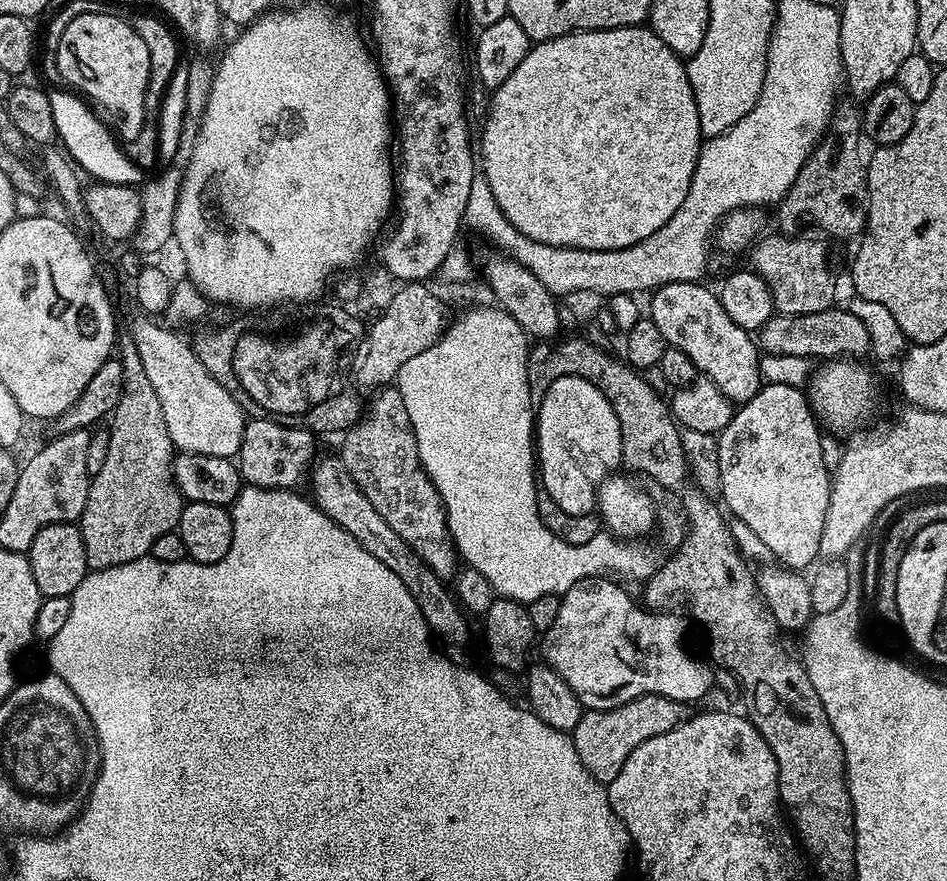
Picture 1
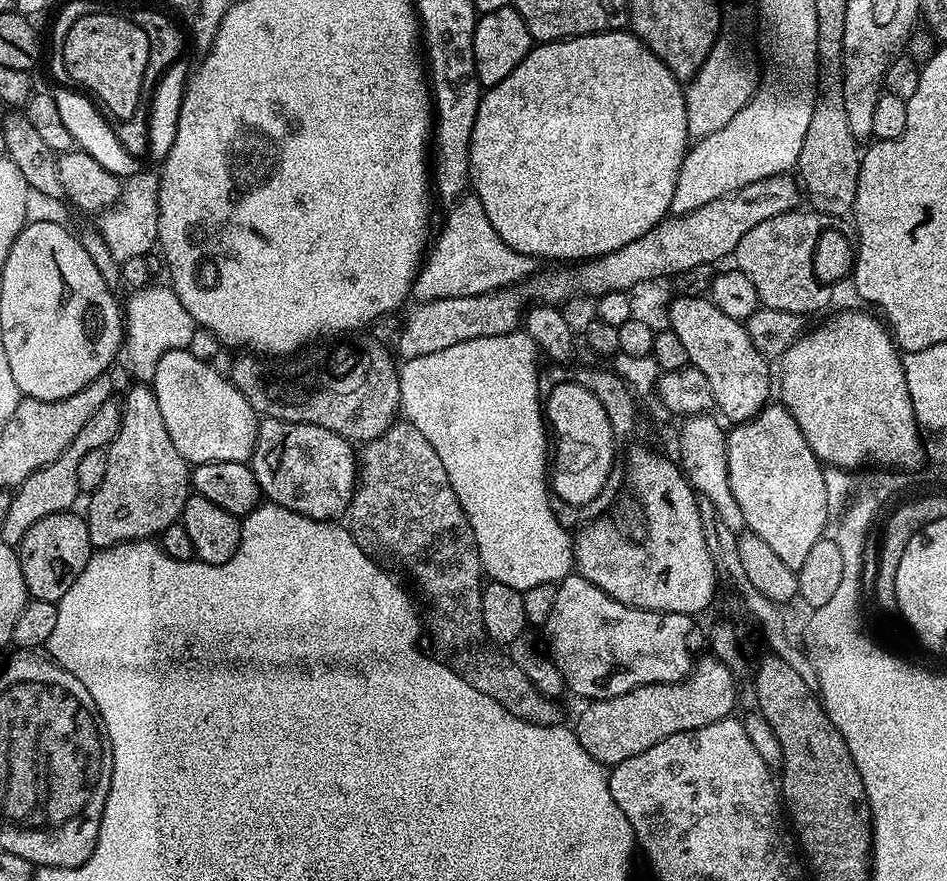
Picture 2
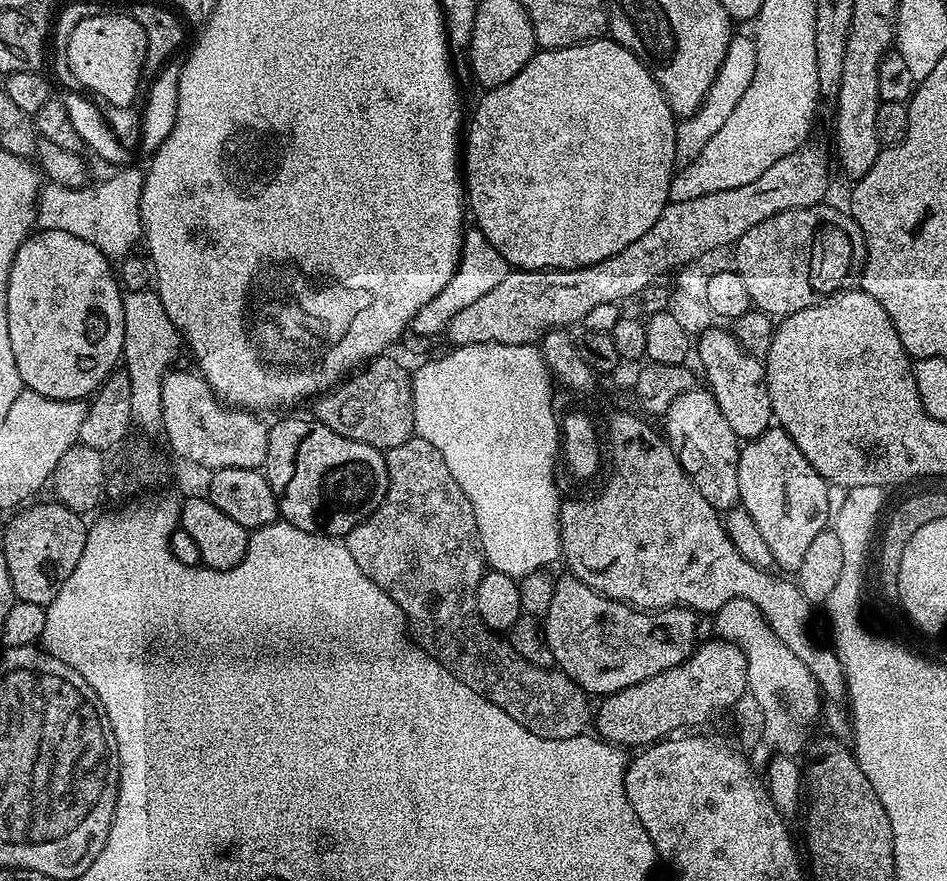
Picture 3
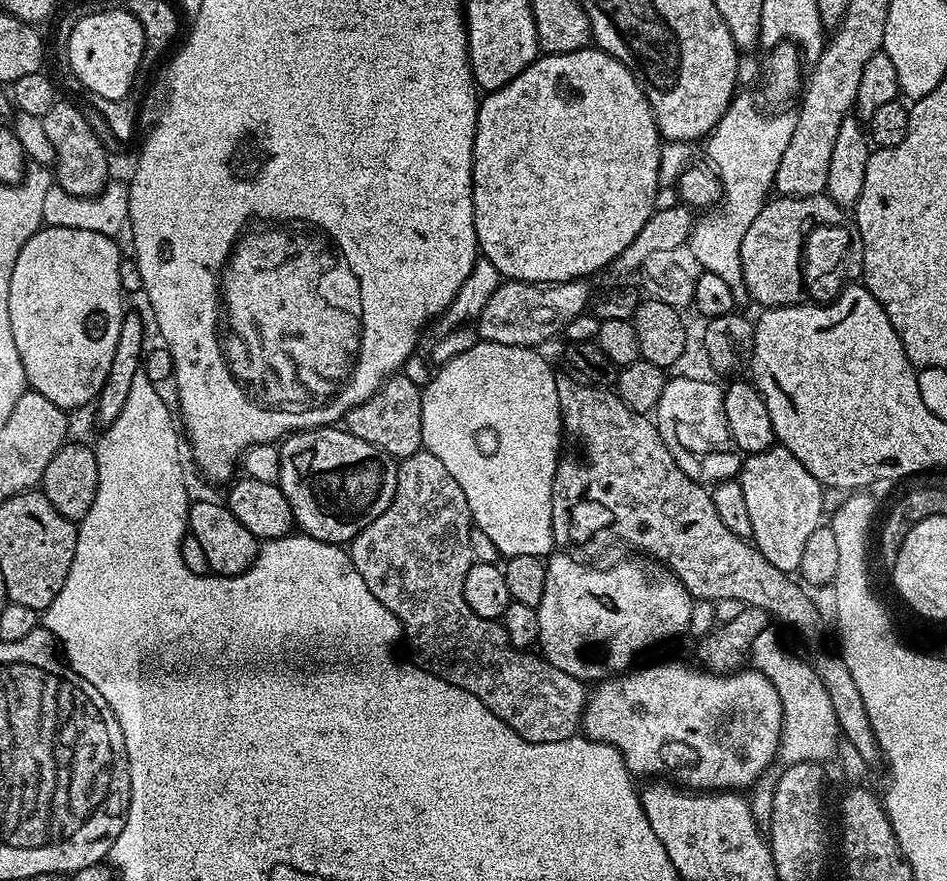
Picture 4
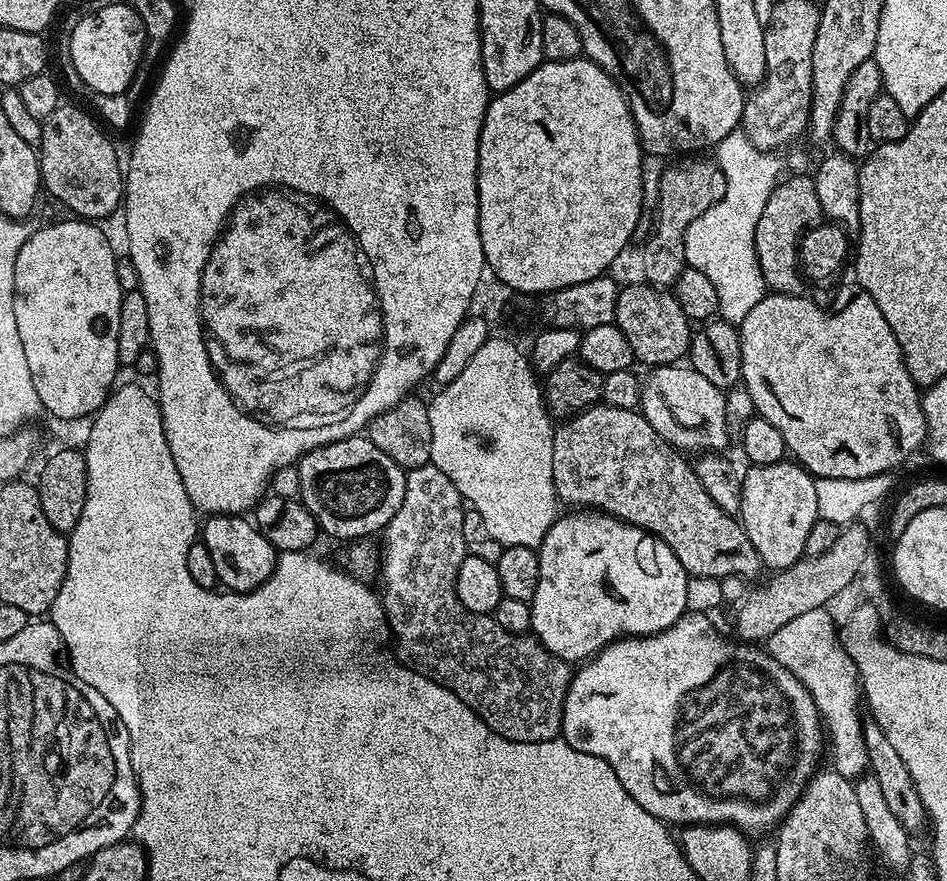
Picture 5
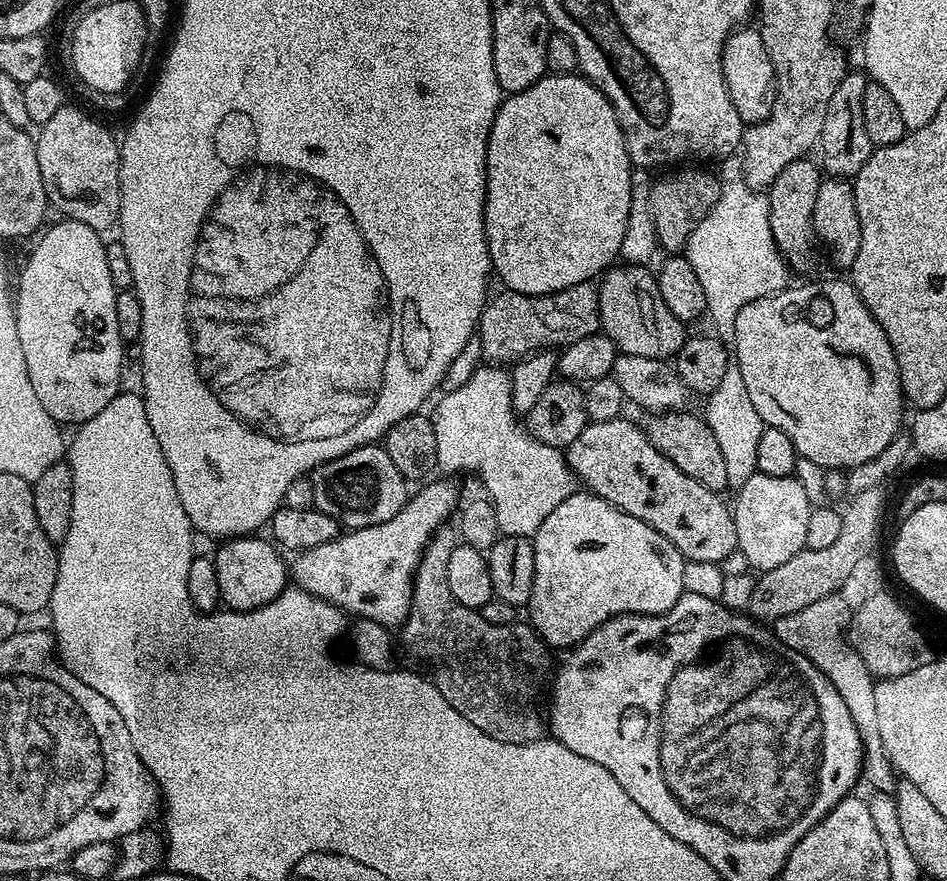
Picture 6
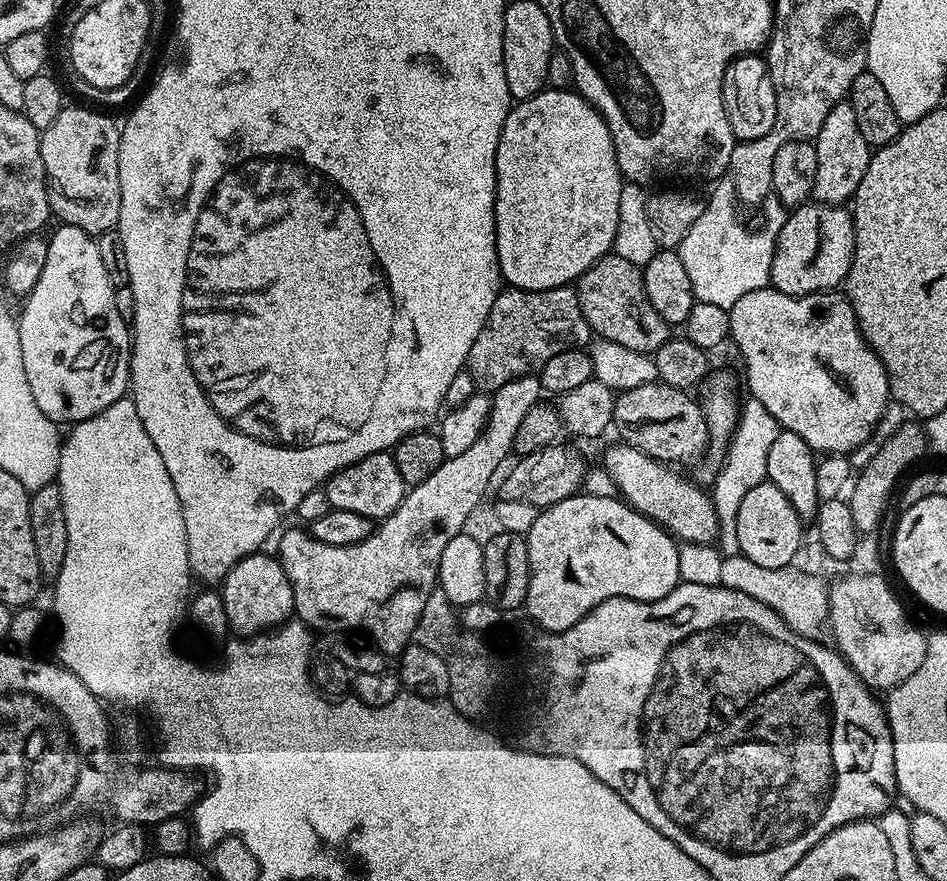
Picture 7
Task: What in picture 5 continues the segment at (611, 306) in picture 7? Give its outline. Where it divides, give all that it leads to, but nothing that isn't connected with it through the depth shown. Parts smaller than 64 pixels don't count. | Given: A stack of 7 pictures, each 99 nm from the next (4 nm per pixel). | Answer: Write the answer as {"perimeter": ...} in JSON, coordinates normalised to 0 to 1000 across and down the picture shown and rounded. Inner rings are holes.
{"perimeter":[[[683,320],[656,326],[653,334],[649,368],[661,379],[661,386],[667,394],[667,403],[683,415],[698,413],[718,413],[725,405],[727,396],[731,394],[733,380],[732,369],[725,356],[715,343],[713,335],[702,334],[696,326],[690,326]]]}

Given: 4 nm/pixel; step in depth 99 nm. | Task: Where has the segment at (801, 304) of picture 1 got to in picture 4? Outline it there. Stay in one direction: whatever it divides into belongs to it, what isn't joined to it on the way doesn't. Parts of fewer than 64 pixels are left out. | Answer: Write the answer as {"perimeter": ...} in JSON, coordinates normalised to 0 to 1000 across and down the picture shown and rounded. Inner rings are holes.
{"perimeter":[[[872,220],[864,222],[826,222],[820,221],[812,226],[805,234],[805,238],[792,252],[792,261],[788,261],[788,270],[784,270],[784,316],[793,339],[803,344],[804,351],[825,350],[835,345],[846,344],[850,339],[849,327],[851,319],[846,304],[846,291],[848,288],[849,272],[853,263],[862,255],[892,253],[892,237],[887,236]]]}

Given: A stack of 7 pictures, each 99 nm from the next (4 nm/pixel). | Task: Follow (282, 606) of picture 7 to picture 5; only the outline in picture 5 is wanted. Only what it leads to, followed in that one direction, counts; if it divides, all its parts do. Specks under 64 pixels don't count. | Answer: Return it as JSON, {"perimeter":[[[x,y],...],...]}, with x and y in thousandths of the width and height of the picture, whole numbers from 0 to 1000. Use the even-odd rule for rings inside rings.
{"perimeter":[[[221,585],[213,595],[213,615],[222,624],[226,637],[229,659],[242,672],[266,672],[285,652],[291,641],[294,630],[289,621],[278,606],[270,600],[269,594],[257,585],[230,586]]]}

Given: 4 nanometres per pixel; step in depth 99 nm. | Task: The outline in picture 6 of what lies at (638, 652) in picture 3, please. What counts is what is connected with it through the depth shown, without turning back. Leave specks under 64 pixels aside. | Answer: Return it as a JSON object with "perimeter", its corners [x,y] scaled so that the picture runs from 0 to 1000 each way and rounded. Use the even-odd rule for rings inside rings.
{"perimeter":[[[608,556],[602,565],[589,570],[561,610],[564,620],[564,665],[555,687],[556,703],[580,737],[603,737],[618,726],[630,711],[649,699],[672,695],[675,699],[699,697],[722,675],[720,647],[722,630],[695,602],[674,588],[627,563],[620,556]]]}

